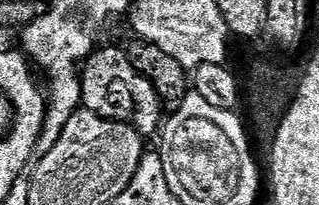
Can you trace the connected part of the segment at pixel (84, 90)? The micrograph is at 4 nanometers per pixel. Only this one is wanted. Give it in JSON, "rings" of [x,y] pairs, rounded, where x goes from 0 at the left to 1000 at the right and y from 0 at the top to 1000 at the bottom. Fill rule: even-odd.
{"rings":[[[304,234],[263,302],[251,361],[251,483],[260,527],[348,590],[411,600],[442,668],[486,673],[508,629],[508,517],[483,424],[439,356],[420,346],[398,254],[379,239]]]}

